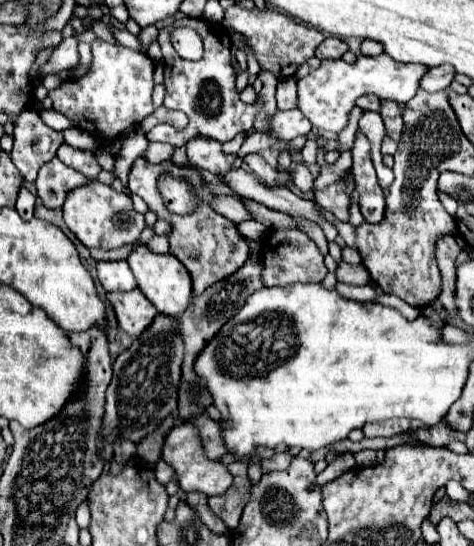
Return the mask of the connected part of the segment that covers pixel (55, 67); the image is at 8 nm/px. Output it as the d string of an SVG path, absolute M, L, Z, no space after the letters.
M70 36L54 50L54 54L50 54L49 60L38 74L38 80L42 81L49 74L58 74L62 70L74 68L74 66L78 66L78 60L80 60L78 40L76 40L76 36Z

